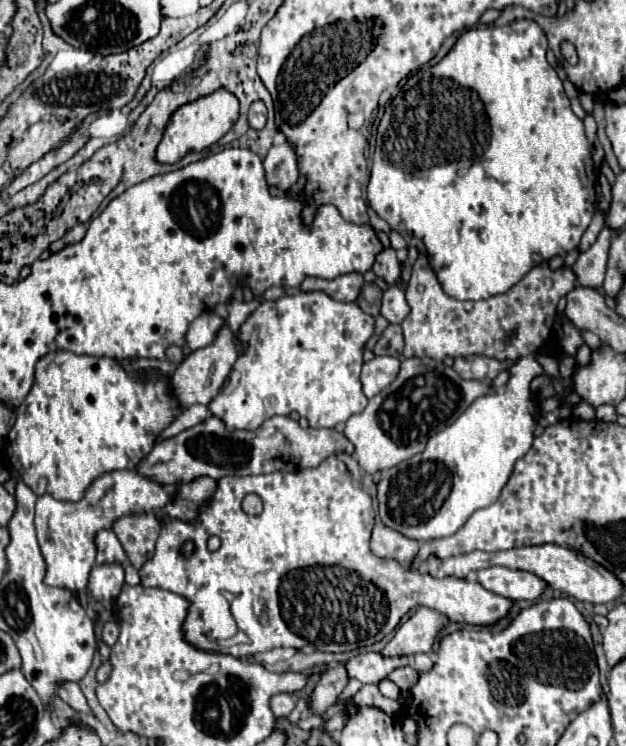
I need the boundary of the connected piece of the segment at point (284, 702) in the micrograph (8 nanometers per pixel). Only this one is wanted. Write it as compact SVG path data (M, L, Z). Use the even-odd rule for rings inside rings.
M274 695L272 707L274 707L276 717L288 717L292 713L292 709L296 707L296 701L292 695Z

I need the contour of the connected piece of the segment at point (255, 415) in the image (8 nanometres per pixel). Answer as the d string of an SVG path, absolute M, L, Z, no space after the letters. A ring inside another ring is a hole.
M308 291L308 293L296 293L296 295L282 295L278 301L262 301L262 305L248 317L248 321L240 327L240 341L248 345L246 353L238 357L236 365L234 365L234 381L228 381L228 385L216 395L216 399L210 401L210 411L212 415L220 417L226 427L230 429L258 429L266 419L274 417L274 415L290 415L292 411L300 413L300 417L306 417L310 427L314 429L322 429L322 427L334 427L338 423L344 423L348 421L350 415L354 413L360 413L366 403L368 403L368 397L364 395L362 391L362 381L360 381L360 371L362 371L362 365L364 365L364 345L366 341L372 337L374 333L374 317L372 315L366 315L356 303L340 303L340 301L334 301L330 299L326 293L322 291Z

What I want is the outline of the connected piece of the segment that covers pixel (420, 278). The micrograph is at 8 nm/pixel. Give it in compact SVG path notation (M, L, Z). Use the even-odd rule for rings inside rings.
M420 253L406 289L406 301L412 311L402 321L406 343L404 357L410 359L416 355L442 361L444 357L488 355L498 361L514 361L522 355L534 353L548 341L550 329L556 321L556 305L576 287L576 281L578 277L572 267L552 271L548 265L536 265L520 283L502 295L484 301L458 301L442 291L438 277L428 263L428 255ZM512 329L518 329L516 337L510 337Z

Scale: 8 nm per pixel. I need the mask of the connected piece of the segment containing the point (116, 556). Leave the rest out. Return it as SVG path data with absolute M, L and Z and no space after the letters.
M100 531L96 535L96 547L98 547L98 557L96 563L104 565L104 563L128 563L128 555L122 549L118 537L114 535L114 531Z

